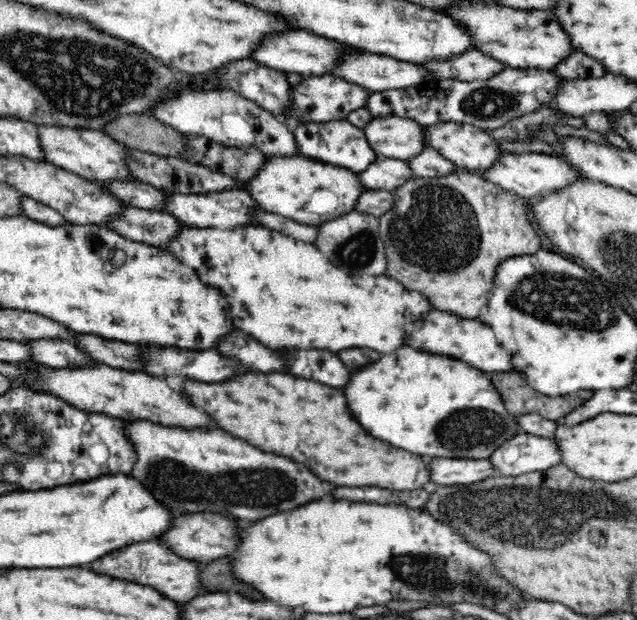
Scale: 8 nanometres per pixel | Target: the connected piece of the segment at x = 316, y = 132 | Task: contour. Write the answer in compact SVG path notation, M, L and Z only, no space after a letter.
M337 120L337 122L307 122L301 126L293 128L299 152L303 154L303 158L315 160L315 162L323 162L323 164L333 164L337 168L347 168L351 172L365 172L371 164L375 164L379 160L379 156L375 154L375 150L371 148L367 134L363 128L357 128L353 124L349 124L347 120Z

